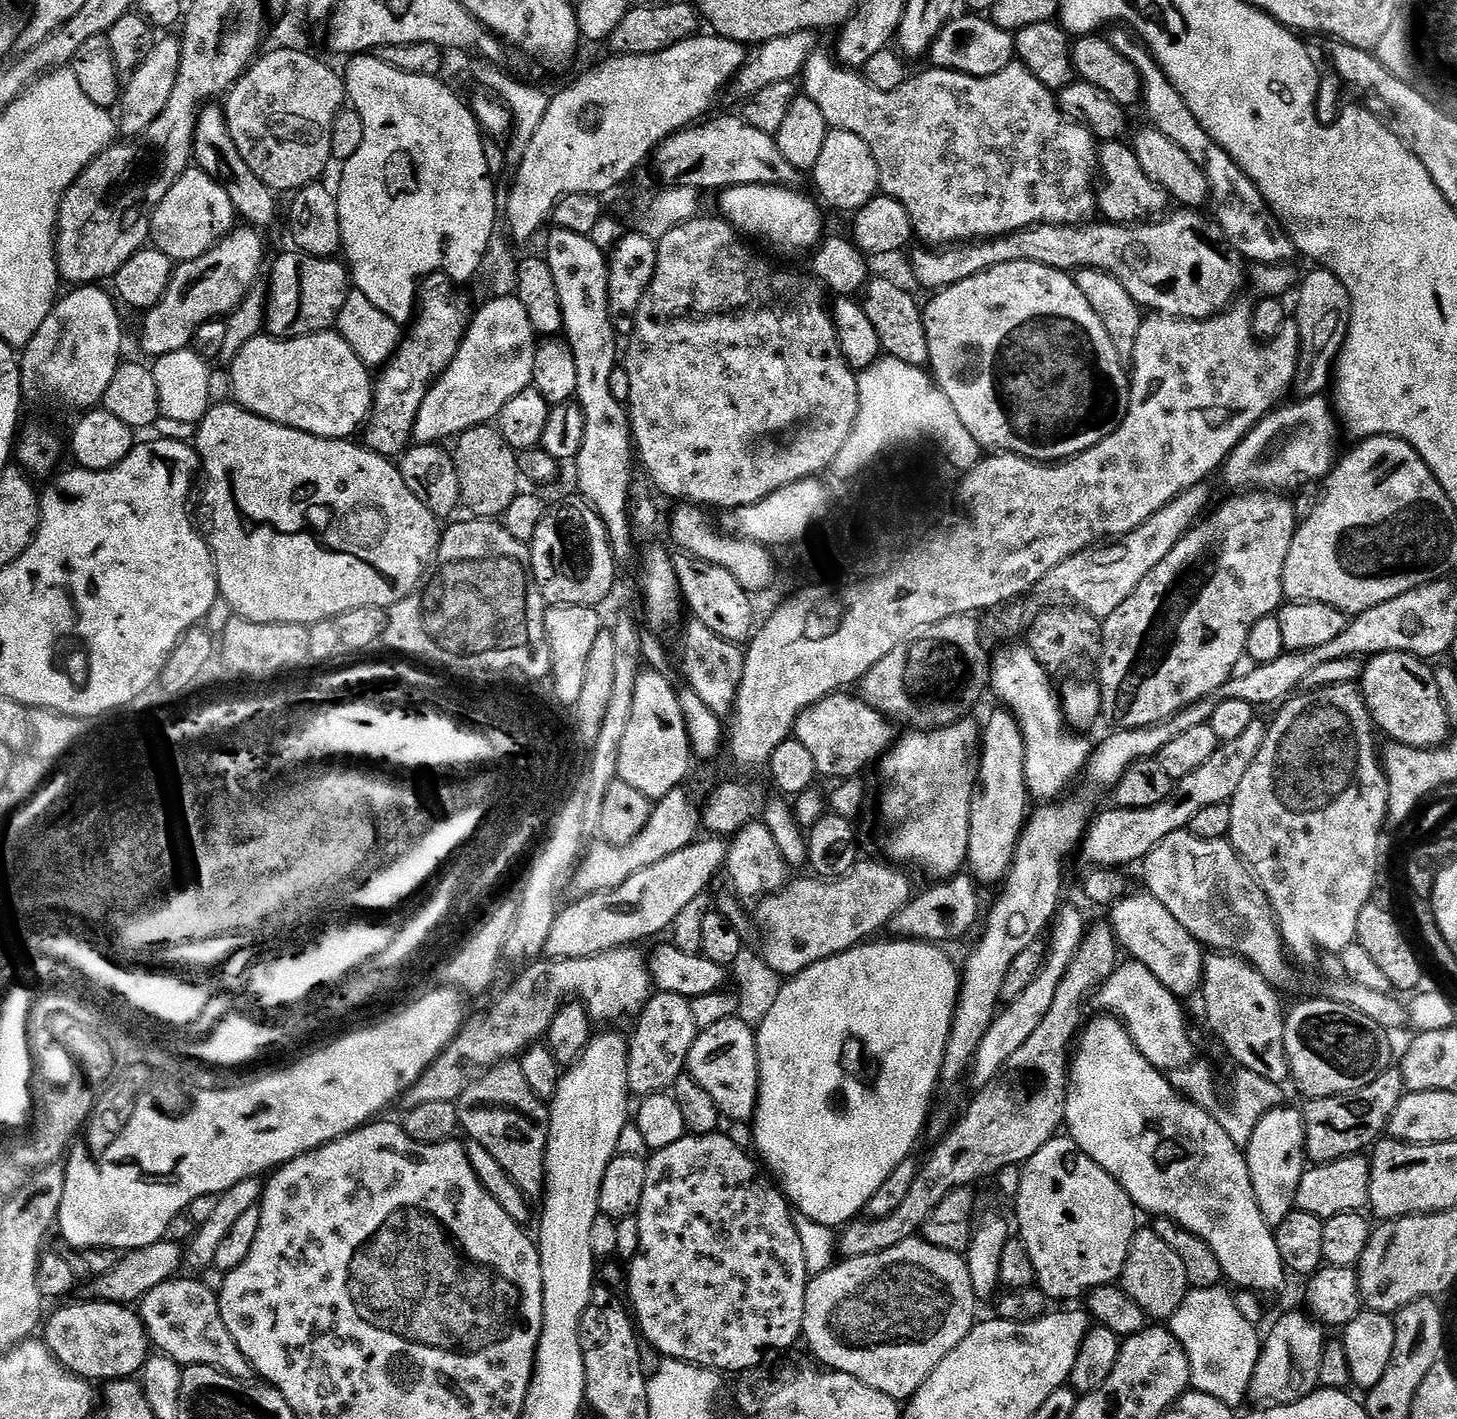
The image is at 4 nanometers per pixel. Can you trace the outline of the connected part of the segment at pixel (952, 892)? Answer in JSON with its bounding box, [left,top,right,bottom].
[887,874,982,946]

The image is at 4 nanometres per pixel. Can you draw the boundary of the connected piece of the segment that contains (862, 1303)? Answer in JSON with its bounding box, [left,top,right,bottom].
[802,1238,978,1402]

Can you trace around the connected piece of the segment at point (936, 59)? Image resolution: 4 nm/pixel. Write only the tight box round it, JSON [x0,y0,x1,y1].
[930,14,1016,76]

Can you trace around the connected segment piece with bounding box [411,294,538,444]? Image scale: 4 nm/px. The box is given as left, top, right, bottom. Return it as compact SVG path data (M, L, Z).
M500 294L492 299L496 300L482 305L476 316L474 312L456 356L428 389L412 423L411 439L416 444L444 442L447 436L456 438L467 428L495 421L502 406L531 385L538 336L526 308L512 294Z

